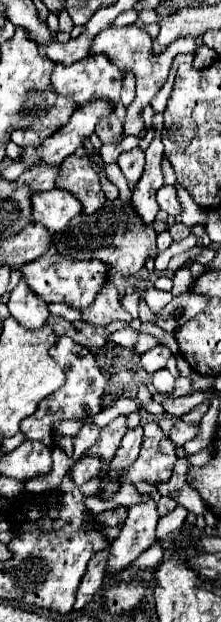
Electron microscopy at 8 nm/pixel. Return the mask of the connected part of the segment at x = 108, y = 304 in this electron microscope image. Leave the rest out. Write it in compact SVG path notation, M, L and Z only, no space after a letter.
M106 283L102 287L102 291L98 293L96 301L88 309L82 309L82 319L86 323L104 327L104 325L108 325L108 323L112 323L116 319L132 321L132 315L120 305L118 289L112 283Z

